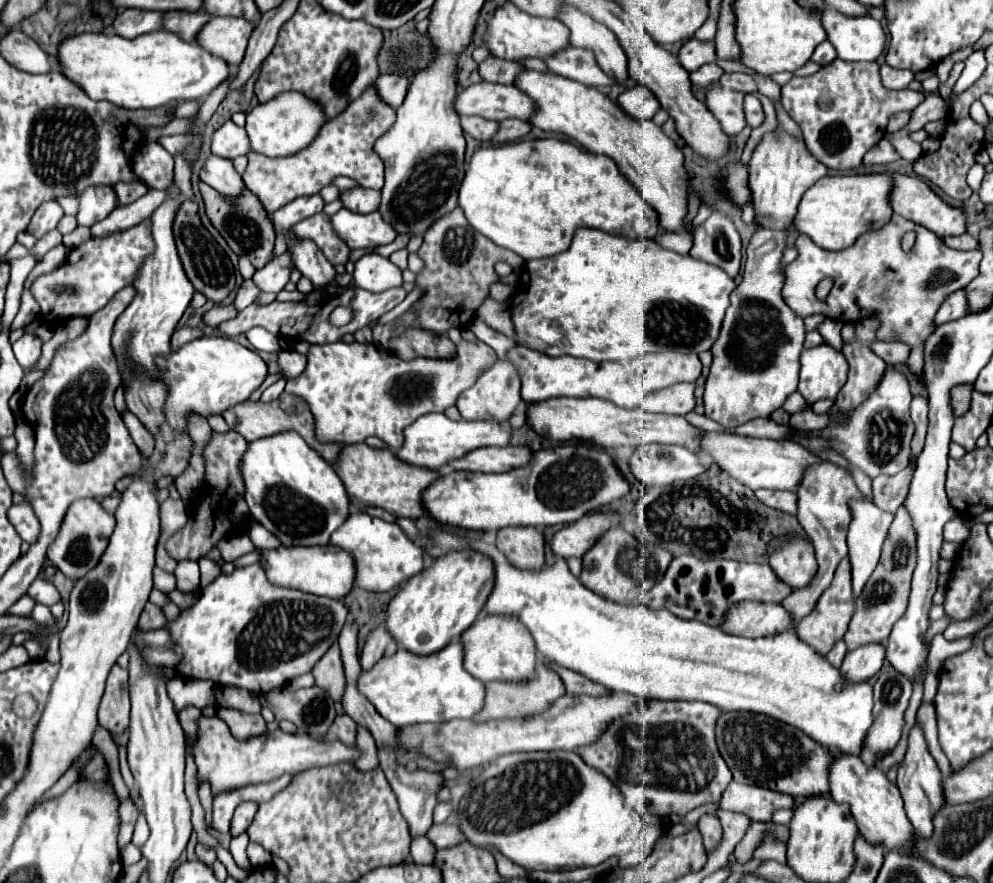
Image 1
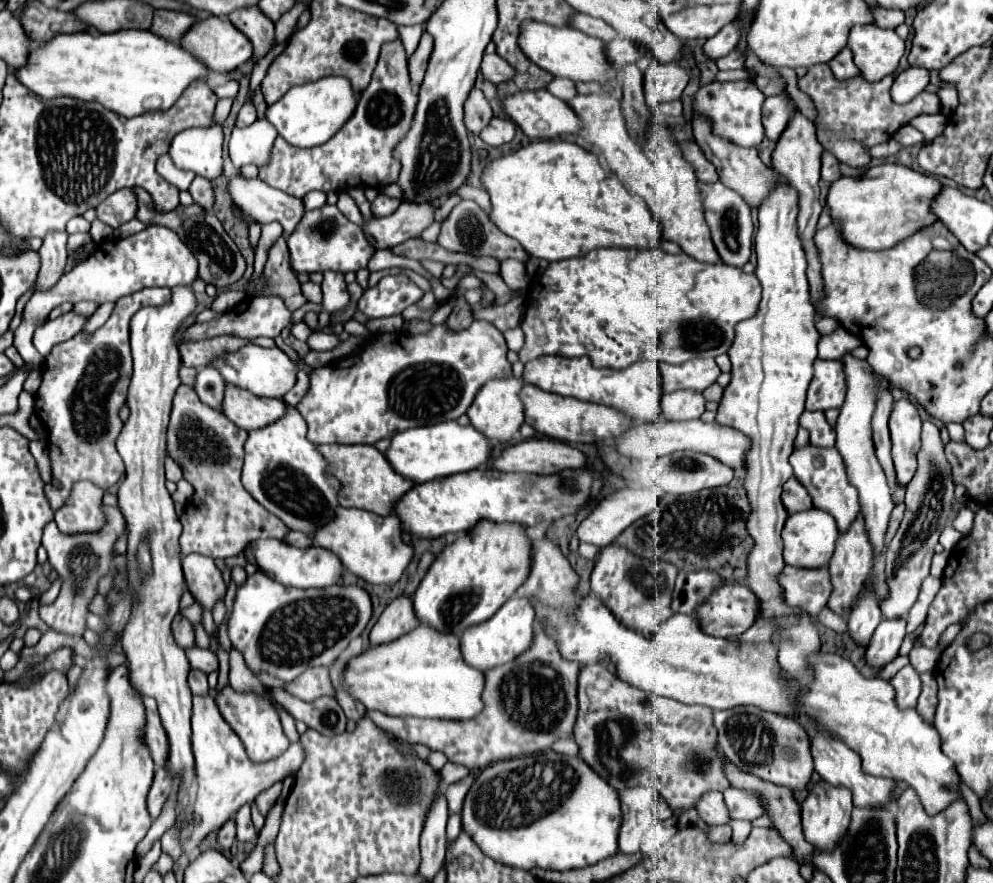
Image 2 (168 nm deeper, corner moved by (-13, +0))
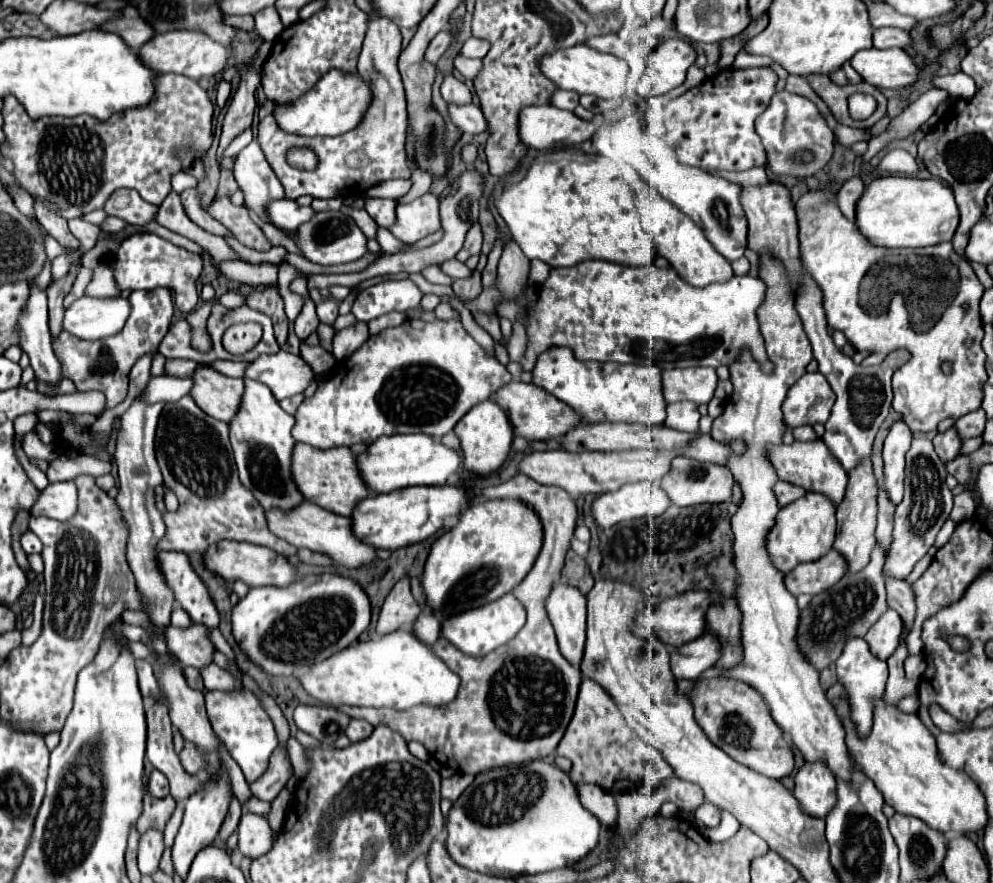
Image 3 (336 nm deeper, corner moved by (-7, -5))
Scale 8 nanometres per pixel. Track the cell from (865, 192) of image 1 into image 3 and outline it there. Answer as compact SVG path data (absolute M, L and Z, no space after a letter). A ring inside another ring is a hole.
M882 176L872 180L856 202L856 226L872 246L916 248L952 240L958 226L954 194L940 180Z

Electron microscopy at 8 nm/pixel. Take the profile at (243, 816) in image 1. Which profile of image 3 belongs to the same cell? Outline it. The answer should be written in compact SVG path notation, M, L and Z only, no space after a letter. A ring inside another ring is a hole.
M276 748L270 758L268 770L256 782L250 784L250 790L258 800L272 802L278 796L278 792L286 786L290 776L292 776L292 770L290 770L288 756L286 756L286 752Z

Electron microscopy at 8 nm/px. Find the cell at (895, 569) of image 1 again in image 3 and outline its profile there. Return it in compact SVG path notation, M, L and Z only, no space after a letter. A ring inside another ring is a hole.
M914 436L912 448L906 454L906 482L904 482L904 500L896 506L894 514L894 532L888 558L884 564L884 580L906 580L914 564L926 556L930 546L936 540L942 524L948 520L954 496L946 486L946 466L938 458L932 442L926 436Z

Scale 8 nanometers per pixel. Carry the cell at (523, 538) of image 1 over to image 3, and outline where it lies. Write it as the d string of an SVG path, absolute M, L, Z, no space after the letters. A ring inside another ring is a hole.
M558 580L552 586L544 608L554 626L562 656L578 666L586 640L586 596L578 588Z

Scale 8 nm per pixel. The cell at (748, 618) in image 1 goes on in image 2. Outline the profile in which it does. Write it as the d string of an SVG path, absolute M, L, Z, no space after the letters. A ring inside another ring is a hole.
M726 583L714 589L696 617L700 629L712 637L736 637L758 619L758 599L742 583Z

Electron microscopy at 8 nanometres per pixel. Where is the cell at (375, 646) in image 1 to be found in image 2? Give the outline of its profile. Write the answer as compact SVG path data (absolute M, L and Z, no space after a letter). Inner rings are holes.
M396 597L380 615L376 625L370 631L370 645L382 645L410 633L420 625L412 599L410 597Z

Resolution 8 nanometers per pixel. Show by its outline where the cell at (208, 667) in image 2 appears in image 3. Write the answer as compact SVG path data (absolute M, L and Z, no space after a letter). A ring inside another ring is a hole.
M216 664L206 666L206 670L200 670L202 678L204 678L204 688L206 690L234 690L240 684L222 668L218 668Z

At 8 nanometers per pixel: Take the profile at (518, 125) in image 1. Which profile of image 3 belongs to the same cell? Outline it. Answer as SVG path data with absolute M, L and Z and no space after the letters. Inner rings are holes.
M470 104L470 106L448 106L448 112L450 112L452 122L460 130L464 130L468 134L488 132L486 118L484 118L480 106L476 106L476 104Z

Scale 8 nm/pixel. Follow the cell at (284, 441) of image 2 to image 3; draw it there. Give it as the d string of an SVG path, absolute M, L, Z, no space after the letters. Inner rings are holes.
M244 380L244 384L246 390L242 406L230 422L230 442L240 472L240 482L254 494L266 512L272 508L290 512L306 502L292 478L292 450L296 444L292 438L292 428L296 418L280 408L268 386L254 380Z

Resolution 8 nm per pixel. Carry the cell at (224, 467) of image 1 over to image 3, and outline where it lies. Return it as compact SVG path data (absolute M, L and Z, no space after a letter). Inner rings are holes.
M190 396L164 406L156 430L156 460L164 484L174 490L179 502L176 512L164 513L168 534L160 542L160 550L204 554L216 542L236 540L268 546L286 558L296 556L292 544L270 532L262 506L254 500L250 490L240 484L228 424L210 418Z

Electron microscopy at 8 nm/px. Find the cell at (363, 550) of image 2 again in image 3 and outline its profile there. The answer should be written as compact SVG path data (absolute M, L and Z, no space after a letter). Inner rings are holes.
M306 502L294 510L290 510L290 514L282 512L282 510L270 510L270 512L266 512L266 520L268 520L270 530L274 534L278 534L280 538L284 538L286 542L294 544L296 548L308 548L312 552L322 552L344 568L362 568L362 566L372 564L374 560L378 560L376 548L356 538L352 518L334 514L312 502Z

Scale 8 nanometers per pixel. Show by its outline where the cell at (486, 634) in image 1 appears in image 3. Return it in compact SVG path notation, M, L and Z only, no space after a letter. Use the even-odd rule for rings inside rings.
M510 592L510 594L504 594L504 598L498 598L498 602L490 602L488 606L468 610L468 612L448 618L442 624L442 632L444 632L444 638L448 642L452 642L460 652L480 658L480 656L490 654L492 650L504 646L506 642L510 642L518 634L518 630L524 626L524 622L526 622L526 608Z

